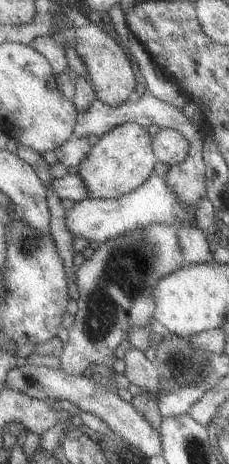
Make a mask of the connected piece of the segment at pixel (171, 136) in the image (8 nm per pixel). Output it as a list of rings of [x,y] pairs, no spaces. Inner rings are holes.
[[[160,128],[151,142],[157,161],[171,167],[182,163],[189,152],[188,139],[174,128]]]

